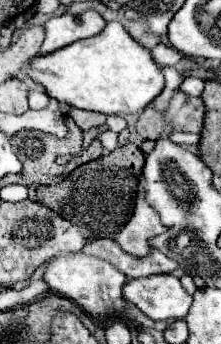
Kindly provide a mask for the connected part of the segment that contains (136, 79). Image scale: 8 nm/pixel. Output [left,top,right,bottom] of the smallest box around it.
[28,22,164,114]

